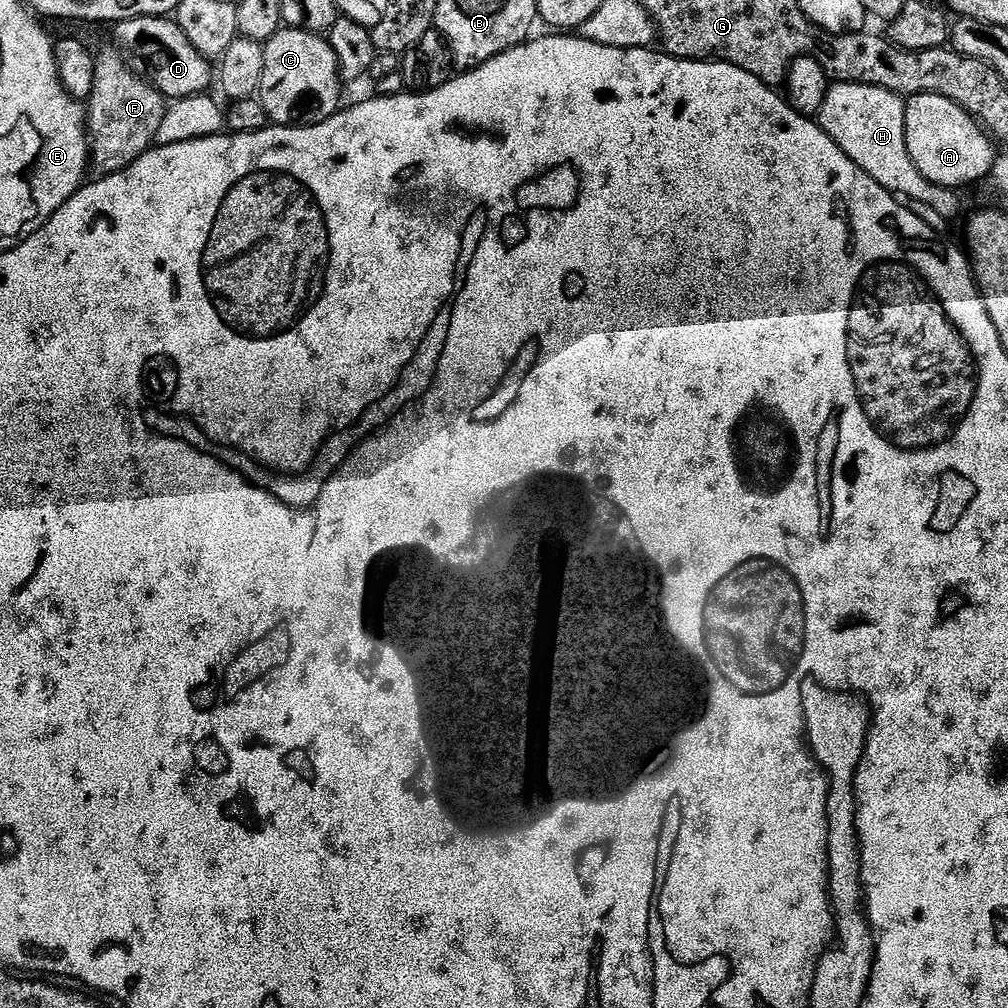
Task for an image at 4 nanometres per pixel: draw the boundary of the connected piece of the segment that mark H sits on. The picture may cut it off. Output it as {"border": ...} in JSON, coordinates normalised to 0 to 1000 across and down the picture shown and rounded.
{"border":[[[826,82],[813,106],[812,122],[817,132],[879,189],[898,199],[910,198],[937,218],[948,218],[956,210],[956,198],[952,195],[955,193],[949,188],[924,183],[909,168],[899,149],[898,102],[898,96],[871,85]]]}

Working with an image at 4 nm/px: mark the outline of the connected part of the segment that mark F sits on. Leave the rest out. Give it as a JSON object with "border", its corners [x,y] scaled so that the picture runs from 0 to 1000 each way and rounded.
{"border":[[[108,46],[104,52],[96,51],[94,53],[95,64],[93,65],[93,89],[89,93],[89,97],[85,101],[85,126],[89,136],[89,163],[92,168],[96,167],[96,172],[103,175],[112,175],[114,171],[120,171],[122,167],[128,167],[135,156],[146,151],[148,147],[155,143],[155,134],[157,133],[157,125],[161,125],[161,117],[163,116],[163,108],[165,106],[165,97],[155,87],[151,86],[146,78],[143,79],[135,71],[130,71],[127,68],[128,61],[114,47]]]}

